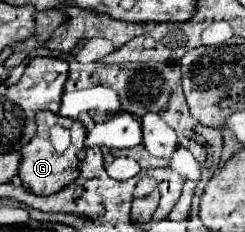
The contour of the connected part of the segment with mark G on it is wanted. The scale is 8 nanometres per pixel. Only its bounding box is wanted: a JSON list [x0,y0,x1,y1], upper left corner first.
[20,112,86,196]

